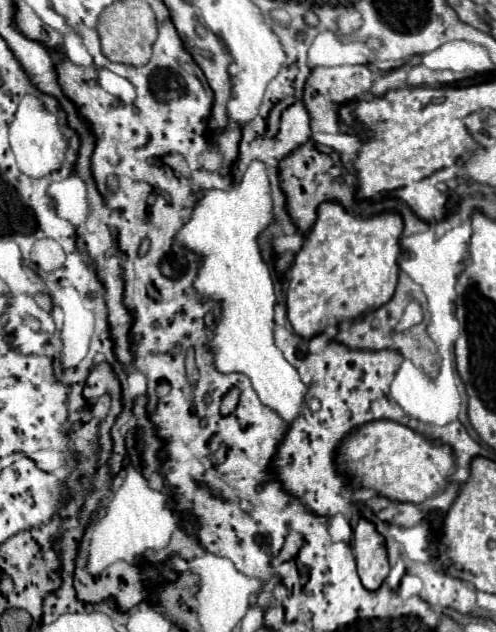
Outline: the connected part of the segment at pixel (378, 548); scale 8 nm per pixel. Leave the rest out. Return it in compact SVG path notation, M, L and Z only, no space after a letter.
M359 514L359 522L353 532L353 552L357 560L357 572L367 590L379 588L389 574L389 560L385 548L385 536L377 532L373 520Z

